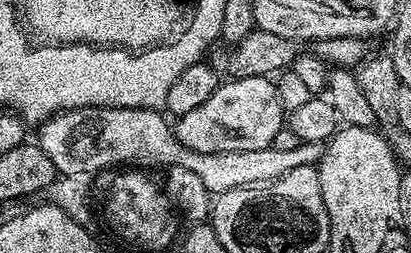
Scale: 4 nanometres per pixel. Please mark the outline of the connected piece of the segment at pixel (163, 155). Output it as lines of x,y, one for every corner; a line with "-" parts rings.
81,107
71,111
60,111
47,119
37,128
38,146
48,153
52,165
56,165
59,175
71,175
72,173
84,173
93,176
94,171
102,171
105,167
118,167
121,163
130,169
150,169
146,167
162,167
169,169
179,167
189,169
200,177
204,189
208,189
211,196
220,193
228,193
228,189
237,187
257,187
276,181
284,177
284,173
292,173
292,169
300,169
300,165
315,166
322,158
324,150
321,143
301,143
296,149
276,149
273,145
264,149
244,149
243,151
225,151
224,153
196,153
196,149
188,149
178,136
174,134
171,120
161,110
149,111
148,109
124,109
123,107

